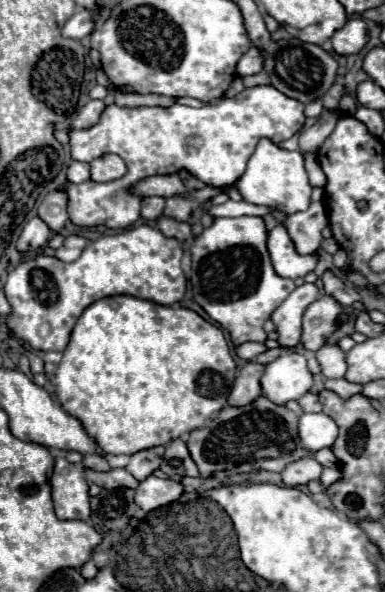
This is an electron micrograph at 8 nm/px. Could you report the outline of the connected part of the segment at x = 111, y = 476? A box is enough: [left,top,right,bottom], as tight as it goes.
[84,469,138,489]

